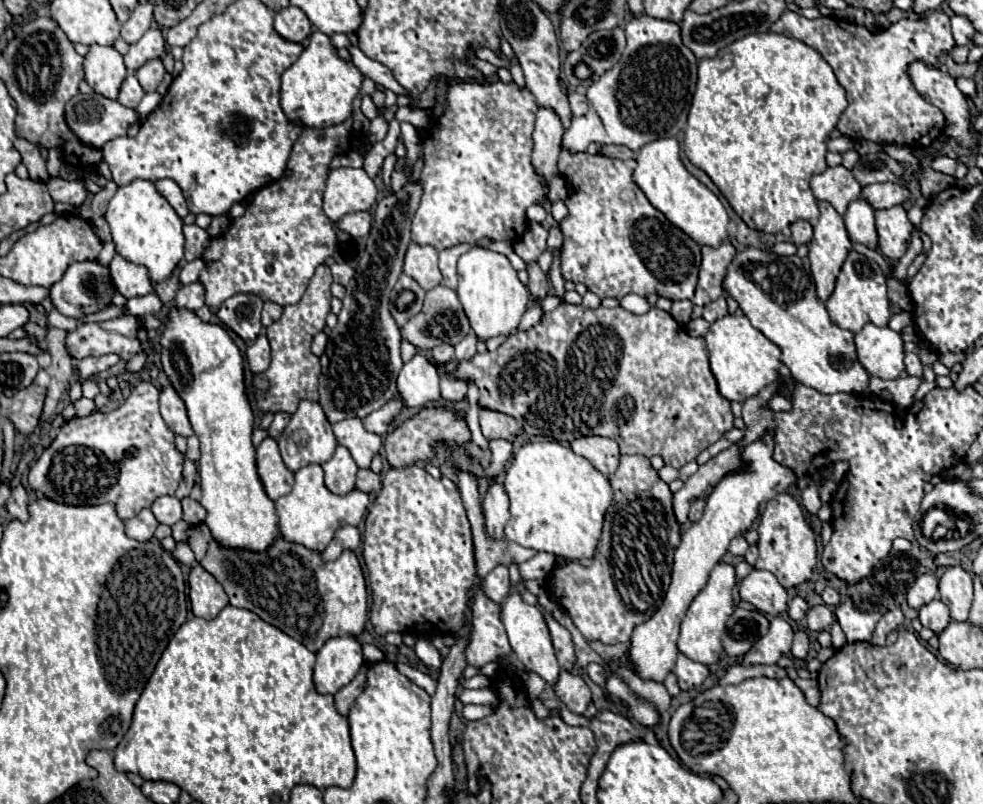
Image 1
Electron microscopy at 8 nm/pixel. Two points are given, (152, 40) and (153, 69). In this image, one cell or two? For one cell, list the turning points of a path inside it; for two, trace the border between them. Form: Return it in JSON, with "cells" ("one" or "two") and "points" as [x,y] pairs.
{"cells":"two","points":[[133,73],[134,70],[142,67],[142,64],[145,64],[149,59],[163,58]]}

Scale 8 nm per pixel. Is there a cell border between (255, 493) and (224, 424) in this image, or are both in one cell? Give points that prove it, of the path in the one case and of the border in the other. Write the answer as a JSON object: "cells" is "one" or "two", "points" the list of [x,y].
{"cells":"one","points":[[247,467],[227,445]]}

